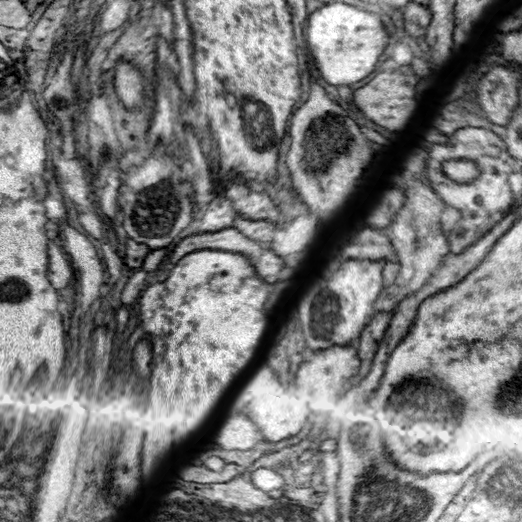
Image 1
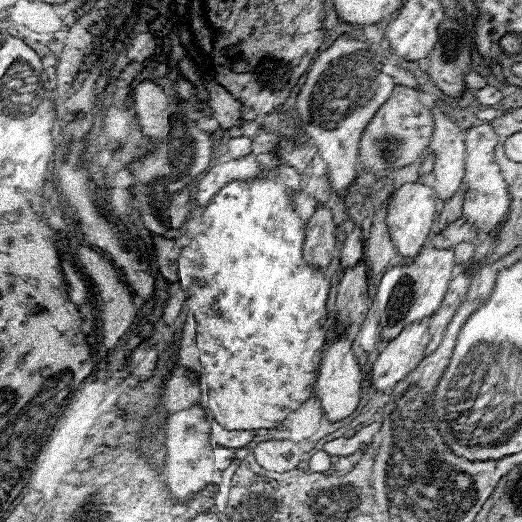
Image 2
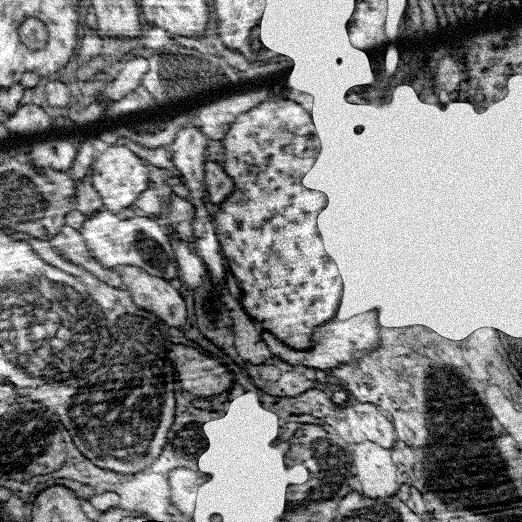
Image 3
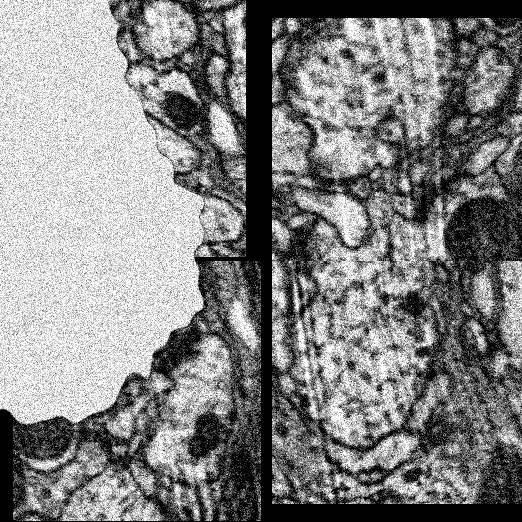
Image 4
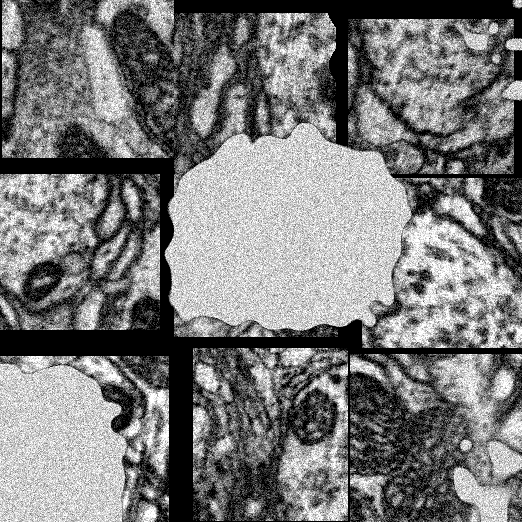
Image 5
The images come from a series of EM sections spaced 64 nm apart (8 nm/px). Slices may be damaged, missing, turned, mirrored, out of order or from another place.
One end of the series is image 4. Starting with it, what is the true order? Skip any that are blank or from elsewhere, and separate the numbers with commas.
4, 3, 5, 2, 1

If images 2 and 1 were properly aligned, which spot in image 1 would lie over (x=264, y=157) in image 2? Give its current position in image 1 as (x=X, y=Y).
(x=243, y=224)

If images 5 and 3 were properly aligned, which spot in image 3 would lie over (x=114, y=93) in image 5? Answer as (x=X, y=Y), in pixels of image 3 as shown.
(x=485, y=342)

